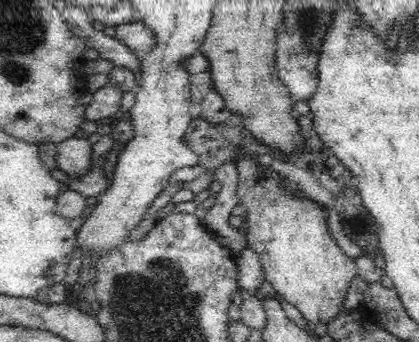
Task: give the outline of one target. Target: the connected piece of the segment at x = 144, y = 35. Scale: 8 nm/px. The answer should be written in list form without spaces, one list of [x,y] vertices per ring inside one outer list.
[[[141,19],[115,26],[114,37],[127,46],[139,60],[142,60],[156,44],[156,35]]]

